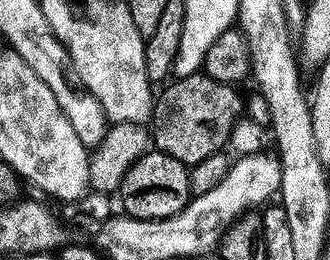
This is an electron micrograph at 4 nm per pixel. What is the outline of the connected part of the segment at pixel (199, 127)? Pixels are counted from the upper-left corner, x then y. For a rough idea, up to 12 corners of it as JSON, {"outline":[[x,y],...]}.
{"outline":[[205,73],[159,92],[155,150],[191,169],[229,146],[239,99]]}

